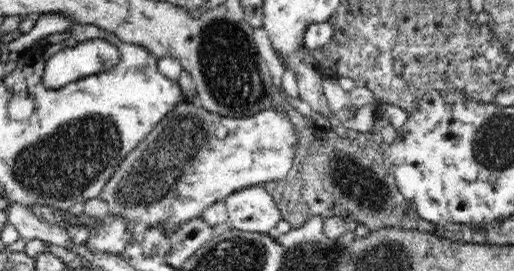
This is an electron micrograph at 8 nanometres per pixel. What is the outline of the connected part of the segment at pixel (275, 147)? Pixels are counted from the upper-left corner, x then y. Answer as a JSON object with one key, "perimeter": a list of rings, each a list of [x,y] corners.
{"perimeter":[[[197,99],[192,102],[184,102],[178,104],[178,106],[174,107],[170,112],[167,112],[162,117],[162,120],[150,131],[150,134],[147,134],[144,140],[126,156],[120,163],[120,166],[116,168],[116,172],[114,172],[112,178],[108,180],[108,184],[106,184],[104,190],[102,190],[100,198],[103,198],[108,203],[109,216],[122,215],[128,219],[145,222],[148,226],[160,226],[163,230],[168,230],[168,227],[173,228],[173,226],[178,223],[189,221],[190,219],[202,215],[206,208],[212,206],[214,203],[220,201],[224,202],[225,198],[230,196],[233,192],[256,185],[264,186],[267,182],[283,179],[294,165],[298,140],[300,140],[300,137],[298,137],[296,127],[294,127],[290,115],[288,115],[284,109],[270,107],[262,112],[258,112],[258,114],[254,116],[250,115],[249,117],[237,119],[208,112],[199,104]]]}

